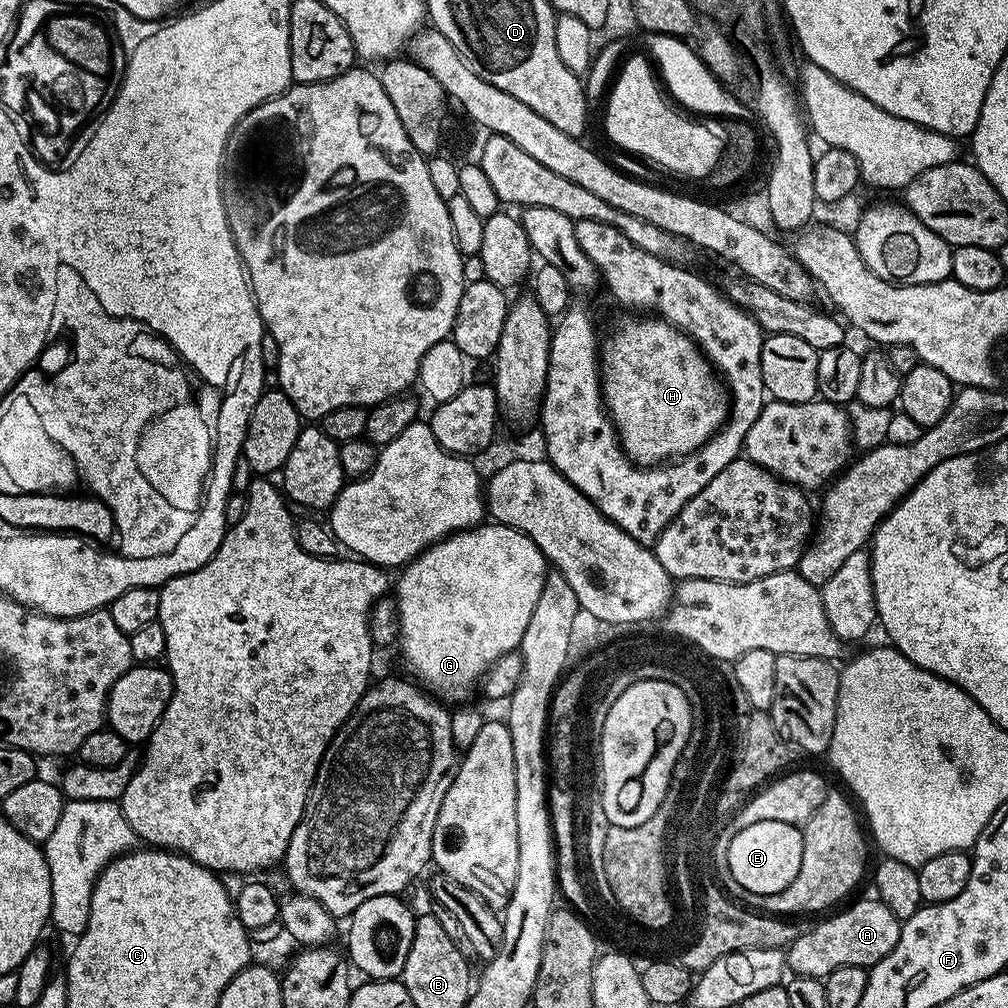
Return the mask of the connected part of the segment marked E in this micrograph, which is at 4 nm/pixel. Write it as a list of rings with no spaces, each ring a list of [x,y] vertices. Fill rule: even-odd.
[[[754,822],[738,834],[734,834],[729,848],[729,866],[735,881],[747,891],[762,896],[778,894],[794,882],[802,866],[802,842],[804,833],[795,824],[786,822]]]

